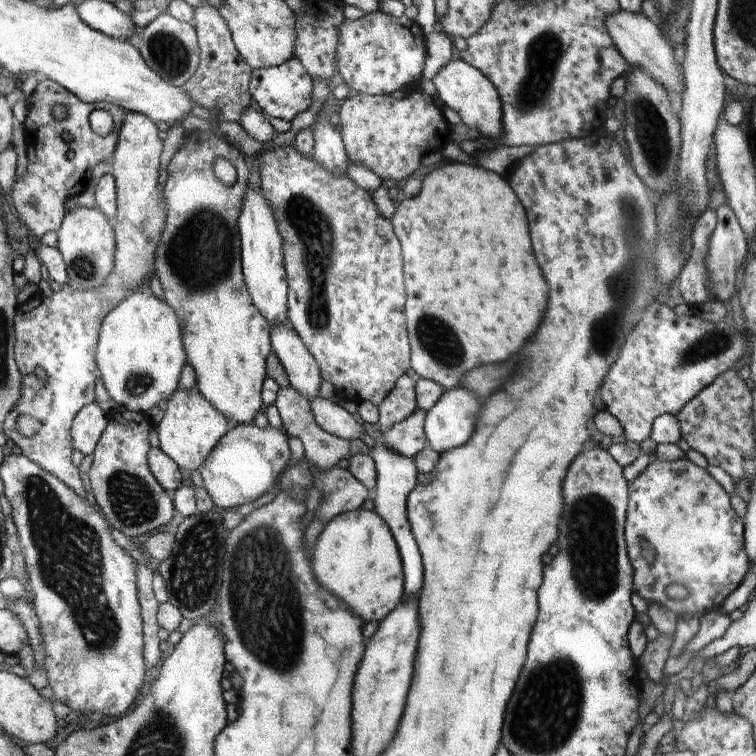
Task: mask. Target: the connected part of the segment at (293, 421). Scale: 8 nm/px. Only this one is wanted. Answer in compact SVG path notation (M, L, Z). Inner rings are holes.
M279 387L275 405L281 416L282 429L288 436L296 436L296 438L302 442L305 457L314 464L316 468L320 468L320 470L326 472L326 470L338 466L338 463L342 459L350 458L350 440L344 440L344 438L331 435L325 430L322 430L322 428L316 424L316 420L314 420L311 402L307 398L304 398L294 387Z

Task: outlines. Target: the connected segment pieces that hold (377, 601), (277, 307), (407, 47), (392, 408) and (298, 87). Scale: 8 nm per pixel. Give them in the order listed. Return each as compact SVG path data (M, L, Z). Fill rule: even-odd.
M360 507L331 518L312 552L312 570L326 590L364 623L379 622L392 612L404 594L404 567L388 524L375 511Z
M247 187L242 211L237 221L241 241L241 270L252 305L271 327L282 325L287 320L287 275L284 269L282 240L266 198L259 188Z
M378 10L357 20L345 19L338 28L336 70L352 93L391 95L404 86L418 85L426 60L424 29L405 15L395 17Z
M408 373L397 380L394 388L386 396L386 400L382 400L382 404L378 405L377 430L389 429L393 424L410 416L418 408L414 385L415 382Z
M295 57L280 66L253 69L249 82L252 103L269 118L280 118L292 122L294 117L312 104L312 77Z

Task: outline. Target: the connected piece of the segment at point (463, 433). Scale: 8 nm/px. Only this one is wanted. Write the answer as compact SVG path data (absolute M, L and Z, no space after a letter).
M464 386L446 390L446 394L440 396L438 404L434 404L426 412L424 432L427 444L440 455L447 450L452 450L452 448L458 448L462 444L466 444L470 440L470 436L474 434L474 426L476 426L476 418L478 418L480 408L482 406L480 406L478 398L470 390L466 390Z

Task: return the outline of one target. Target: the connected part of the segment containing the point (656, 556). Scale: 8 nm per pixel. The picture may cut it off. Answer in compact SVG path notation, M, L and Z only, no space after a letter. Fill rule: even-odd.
M654 459L646 466L646 470L642 472L638 477L629 481L629 504L627 507L627 515L625 520L625 538L627 544L627 554L629 556L630 564L633 566L633 588L642 598L647 602L654 602L668 608L678 618L684 616L692 616L692 618L700 618L703 614L718 610L726 600L726 597L738 588L742 584L742 580L745 579L746 574L749 572L750 560L746 556L744 548L744 523L743 520L734 511L732 504L730 503L730 495L724 491L724 488L710 476L708 470L702 467L698 467L695 463L687 459L674 460L674 462L666 462L666 460ZM670 584L682 584L688 595L684 600L674 600L668 597L666 588Z

